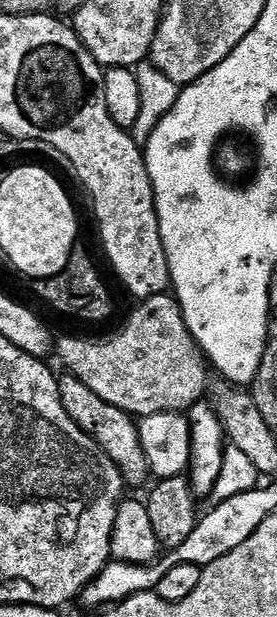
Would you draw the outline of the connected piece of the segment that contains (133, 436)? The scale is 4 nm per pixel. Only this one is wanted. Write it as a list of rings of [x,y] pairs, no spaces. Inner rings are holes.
[[[65,376],[58,377],[58,390],[64,403],[64,411],[68,411],[68,415],[96,442],[106,457],[112,459],[112,463],[116,463],[127,486],[142,484],[145,486],[146,477],[148,478],[150,473],[150,464],[146,462],[146,452],[135,418],[120,407],[112,407],[112,403],[100,399],[100,395],[96,395],[96,391],[92,391],[92,387],[85,385],[79,377]]]

